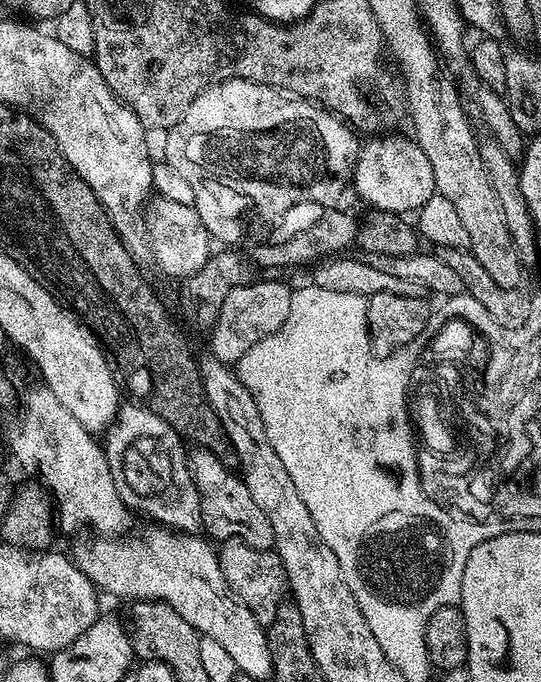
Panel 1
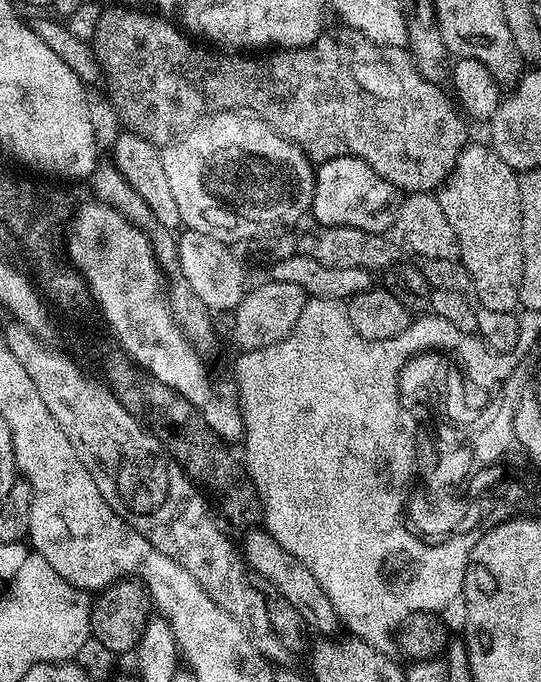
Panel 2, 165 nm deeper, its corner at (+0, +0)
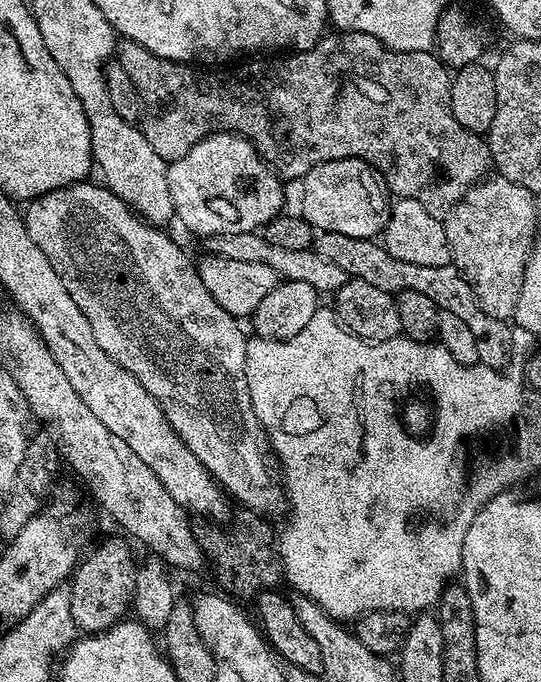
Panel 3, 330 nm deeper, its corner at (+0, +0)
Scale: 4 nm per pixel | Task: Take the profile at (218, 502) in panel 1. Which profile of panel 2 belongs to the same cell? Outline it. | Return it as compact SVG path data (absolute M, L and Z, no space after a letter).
M261 530L261 532L246 533L244 548L242 544L242 555L245 565L253 573L256 571L265 580L265 585L279 590L296 607L298 614L302 614L305 625L311 626L313 629L318 628L322 634L331 633L328 631L335 625L337 626L336 611L330 598L326 598L322 586L318 586L318 578L314 578L314 574L310 574L310 570L306 570L306 566L302 566L302 562L298 562L298 558L291 556L272 536L271 532Z

